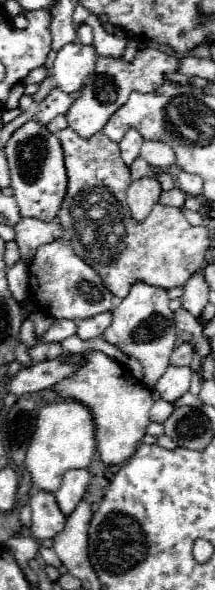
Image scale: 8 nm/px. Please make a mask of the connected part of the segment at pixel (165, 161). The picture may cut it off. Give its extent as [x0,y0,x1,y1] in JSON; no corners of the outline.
[140,141,176,169]

